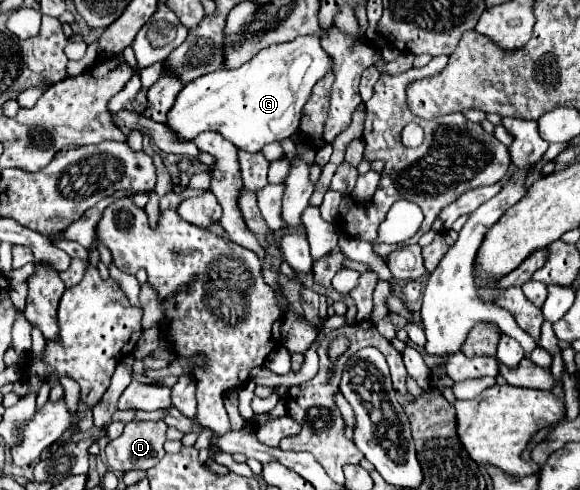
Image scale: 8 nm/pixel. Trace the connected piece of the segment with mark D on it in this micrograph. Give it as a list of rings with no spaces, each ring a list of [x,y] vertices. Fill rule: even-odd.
[[[131,421],[131,423],[127,423],[123,435],[109,441],[109,445],[105,449],[109,467],[119,473],[125,473],[131,469],[143,469],[143,471],[151,469],[165,455],[165,449],[163,449],[165,431],[167,431],[167,425],[163,421]]]

